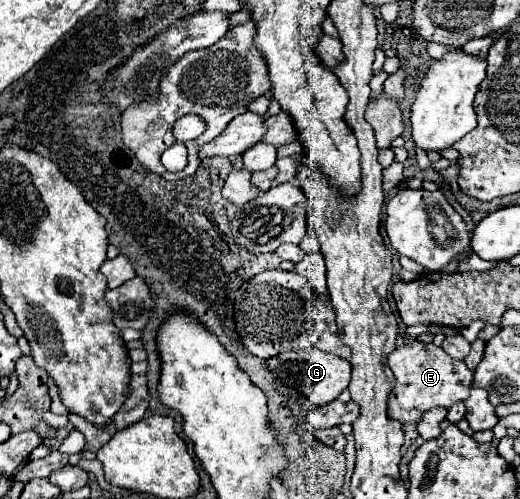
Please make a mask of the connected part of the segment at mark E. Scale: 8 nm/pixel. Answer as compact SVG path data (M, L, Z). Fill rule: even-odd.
M410 342L398 346L390 352L386 360L388 368L394 372L396 384L388 396L388 416L402 424L416 424L420 416L432 408L450 408L462 402L472 388L472 372L462 360L450 358L440 346Z

